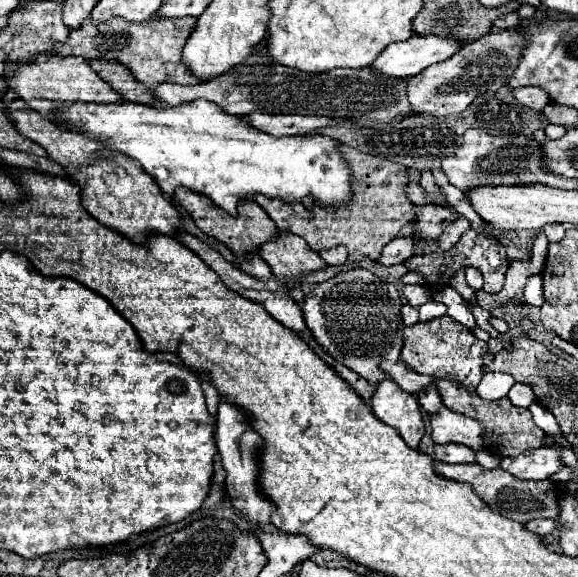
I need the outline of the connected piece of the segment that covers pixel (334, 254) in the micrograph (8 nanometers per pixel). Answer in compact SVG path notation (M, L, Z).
M337 245L333 249L322 250L319 255L329 265L345 265L345 261L347 261L347 249L343 245Z

